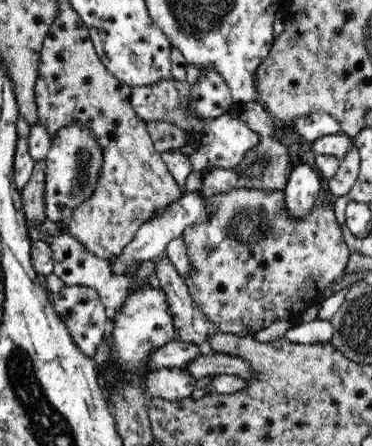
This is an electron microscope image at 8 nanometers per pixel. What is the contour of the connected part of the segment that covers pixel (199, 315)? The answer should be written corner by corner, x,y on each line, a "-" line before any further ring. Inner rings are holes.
164,255
156,258
158,285
166,296
166,304
170,308
172,324
174,324
176,340
184,344
194,344
200,349
209,349
209,340
221,333
218,325
208,317
194,302
185,280
178,276
175,267

